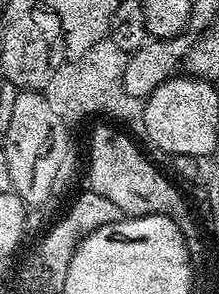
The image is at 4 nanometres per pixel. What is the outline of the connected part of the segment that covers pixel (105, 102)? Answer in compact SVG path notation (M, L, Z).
M110 38L97 42L93 50L84 56L68 59L49 78L49 86L41 89L44 98L49 102L53 114L57 114L64 122L74 122L82 116L91 116L94 112L104 112L107 116L131 116L140 111L138 99L131 97L123 88L123 75L128 53L117 50Z

